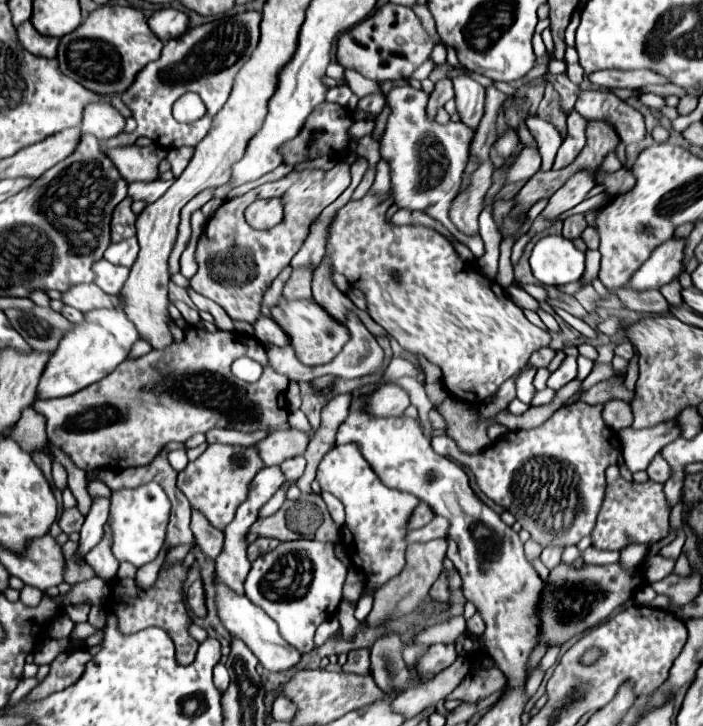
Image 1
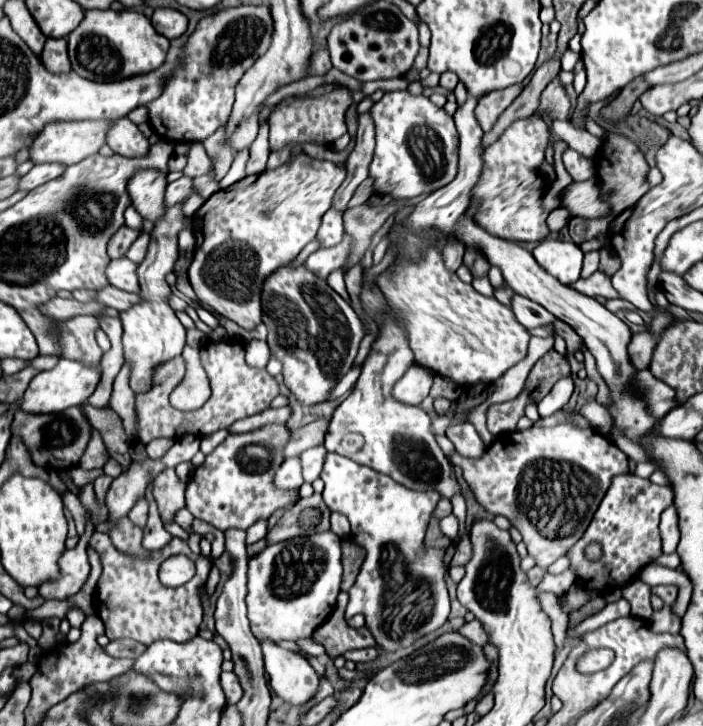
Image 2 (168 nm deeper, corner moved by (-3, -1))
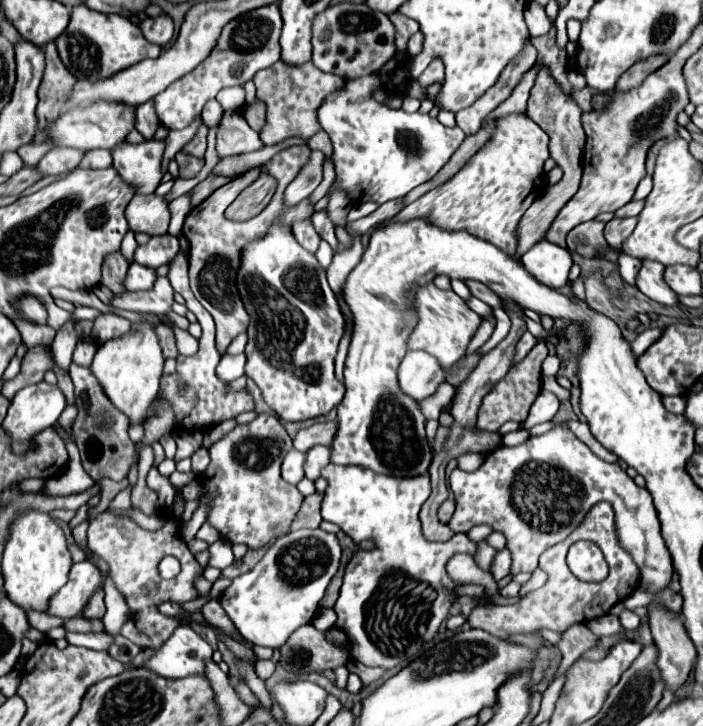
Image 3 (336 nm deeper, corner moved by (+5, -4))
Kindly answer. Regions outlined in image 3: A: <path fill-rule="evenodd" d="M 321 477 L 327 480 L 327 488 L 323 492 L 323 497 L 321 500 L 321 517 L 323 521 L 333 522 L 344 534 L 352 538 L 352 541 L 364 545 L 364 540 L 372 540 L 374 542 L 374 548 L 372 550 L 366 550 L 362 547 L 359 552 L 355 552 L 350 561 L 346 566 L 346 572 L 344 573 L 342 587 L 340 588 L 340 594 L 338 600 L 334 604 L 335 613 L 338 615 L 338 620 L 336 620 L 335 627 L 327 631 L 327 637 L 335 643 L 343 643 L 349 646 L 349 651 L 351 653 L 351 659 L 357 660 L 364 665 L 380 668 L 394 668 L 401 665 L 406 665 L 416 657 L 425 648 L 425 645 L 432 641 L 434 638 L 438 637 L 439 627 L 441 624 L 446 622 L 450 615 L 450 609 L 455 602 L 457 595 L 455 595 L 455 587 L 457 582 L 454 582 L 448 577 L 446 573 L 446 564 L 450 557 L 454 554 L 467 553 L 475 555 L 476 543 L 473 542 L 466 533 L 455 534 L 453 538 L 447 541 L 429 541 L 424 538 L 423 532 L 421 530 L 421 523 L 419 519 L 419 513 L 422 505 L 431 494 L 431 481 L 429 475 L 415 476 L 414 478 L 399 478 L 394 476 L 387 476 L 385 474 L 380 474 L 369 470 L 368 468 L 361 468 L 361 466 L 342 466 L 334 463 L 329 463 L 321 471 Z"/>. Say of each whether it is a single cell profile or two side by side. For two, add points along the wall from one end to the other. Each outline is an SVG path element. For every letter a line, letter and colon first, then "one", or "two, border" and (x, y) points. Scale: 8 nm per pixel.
A: one

